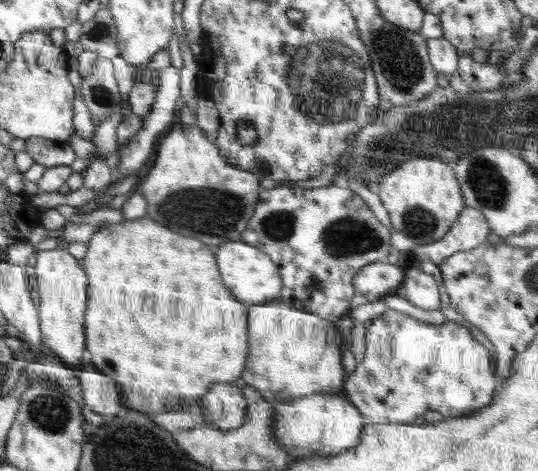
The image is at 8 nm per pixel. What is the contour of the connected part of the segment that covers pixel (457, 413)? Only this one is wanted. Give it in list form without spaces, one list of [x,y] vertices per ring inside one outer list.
[[[387,308],[384,314],[380,314],[380,317],[374,318],[372,321],[368,322],[368,329],[365,330],[364,358],[357,363],[356,369],[351,374],[346,374],[345,383],[343,384],[343,395],[363,414],[367,422],[374,424],[390,423],[399,425],[400,423],[414,423],[417,416],[422,416],[425,412],[428,412],[428,410],[436,410],[436,412],[440,412],[444,418],[458,418],[470,416],[492,402],[493,392],[497,389],[494,372],[494,366],[490,359],[488,349],[478,342],[478,340],[474,339],[470,331],[460,325],[460,323],[454,323],[452,321],[447,321],[442,325],[422,323],[416,318],[411,318],[404,313],[399,313],[398,311]]]

